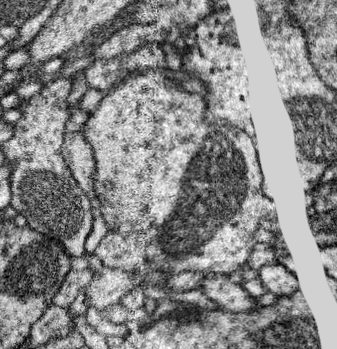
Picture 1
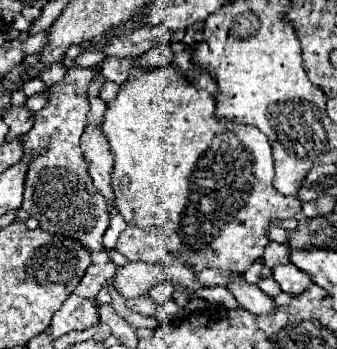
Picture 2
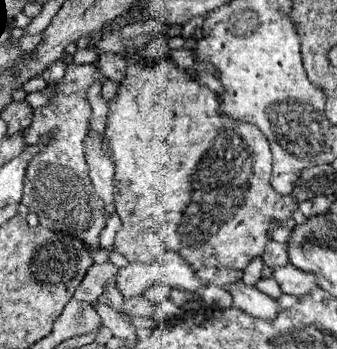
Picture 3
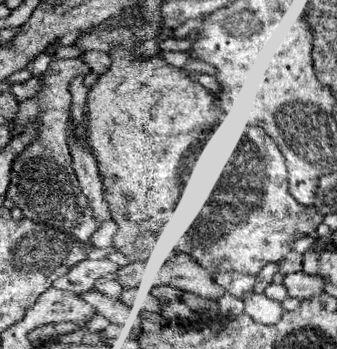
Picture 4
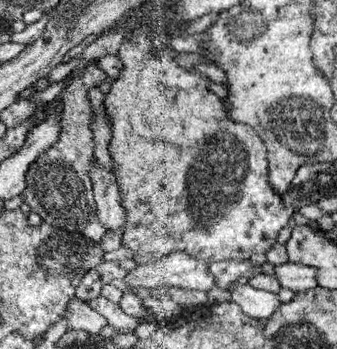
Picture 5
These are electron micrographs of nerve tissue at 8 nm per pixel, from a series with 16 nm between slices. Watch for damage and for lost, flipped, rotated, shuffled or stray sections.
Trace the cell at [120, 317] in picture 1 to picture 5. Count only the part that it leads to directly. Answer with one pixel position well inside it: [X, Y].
[131, 304]

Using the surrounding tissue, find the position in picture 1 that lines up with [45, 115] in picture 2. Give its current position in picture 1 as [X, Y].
[24, 125]

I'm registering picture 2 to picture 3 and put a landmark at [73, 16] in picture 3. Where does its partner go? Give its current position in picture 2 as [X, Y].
[75, 20]

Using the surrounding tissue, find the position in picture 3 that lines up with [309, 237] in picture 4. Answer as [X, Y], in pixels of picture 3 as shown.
[287, 226]

